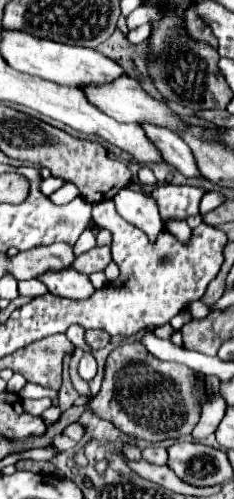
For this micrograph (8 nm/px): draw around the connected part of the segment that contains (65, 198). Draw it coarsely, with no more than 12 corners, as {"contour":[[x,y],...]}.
{"contour":[[64,183],[50,199],[58,205],[70,203],[80,193],[72,183]]}

